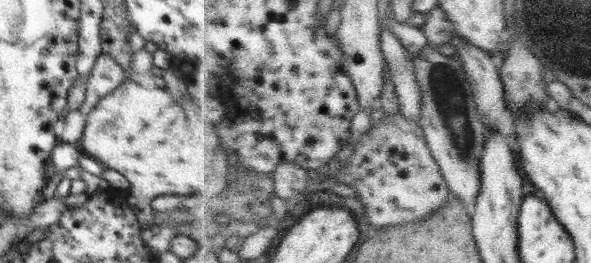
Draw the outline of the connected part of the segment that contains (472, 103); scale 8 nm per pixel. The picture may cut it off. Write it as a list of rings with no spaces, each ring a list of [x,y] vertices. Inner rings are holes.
[[[427,44],[420,53],[411,53],[417,65],[417,77],[419,83],[423,87],[423,116],[421,116],[420,124],[424,127],[427,135],[429,147],[433,151],[435,159],[442,167],[442,172],[447,178],[447,182],[465,205],[473,202],[477,205],[477,198],[482,192],[483,188],[483,154],[485,154],[485,142],[489,140],[489,128],[485,124],[485,116],[481,114],[475,94],[473,85],[469,79],[465,65],[461,63],[458,57],[451,55],[444,55],[440,49],[431,44]]]

